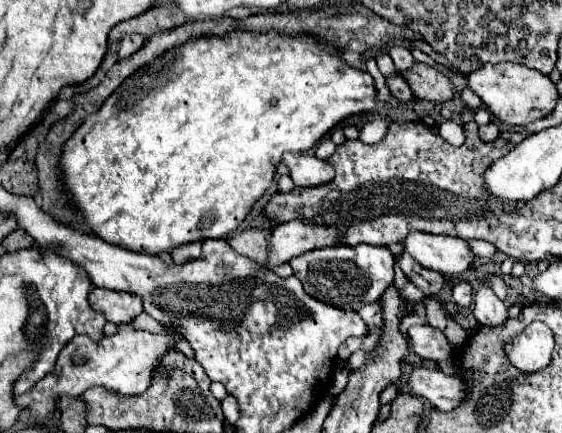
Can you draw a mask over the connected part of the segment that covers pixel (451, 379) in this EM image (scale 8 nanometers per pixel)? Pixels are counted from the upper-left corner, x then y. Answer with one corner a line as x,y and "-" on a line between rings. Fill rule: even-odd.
414,368
408,378
412,394
426,398
434,408
450,412
466,400
466,384
458,376
446,376
442,370

